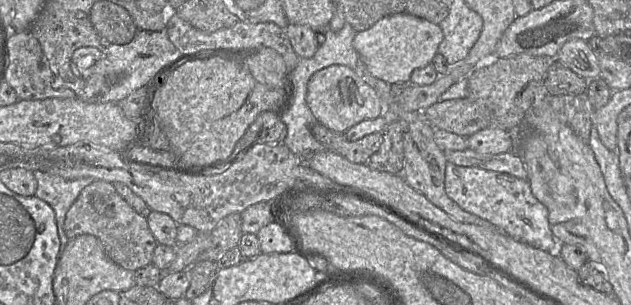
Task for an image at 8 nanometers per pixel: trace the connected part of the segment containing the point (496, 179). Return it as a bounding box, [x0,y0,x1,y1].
[445,163,555,252]

